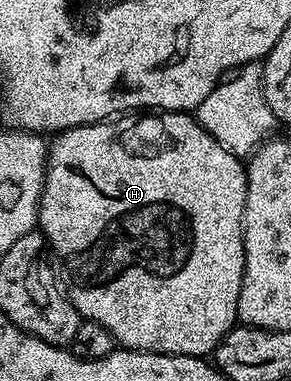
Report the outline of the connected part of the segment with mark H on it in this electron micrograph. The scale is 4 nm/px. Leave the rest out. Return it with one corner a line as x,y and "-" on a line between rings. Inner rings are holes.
165,111
163,113
144,113
139,117
116,117
111,121
102,123
91,123
85,127
72,127
69,131
59,132
55,136
56,140
51,140
48,148
48,166
44,168
44,192
40,194
40,214
38,216
38,227
42,232
47,246
52,247
54,254
60,258
60,267
58,271
59,278
62,280
62,290
67,295
68,300
78,309
81,320
89,319
98,321
102,329
110,329
110,333
115,337
117,344
121,348
130,351
149,351
159,355
199,355
208,357
215,352
217,345
223,341
225,335
237,326
238,323
238,297
242,289
244,280
244,206
246,205
246,189
248,188
248,172
241,156
230,153
202,125
197,121
195,114
182,111

